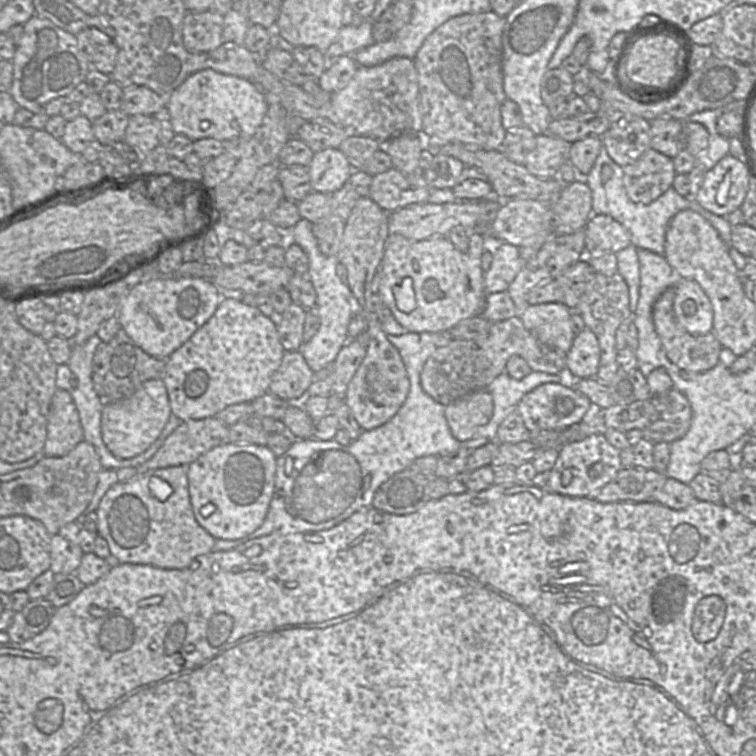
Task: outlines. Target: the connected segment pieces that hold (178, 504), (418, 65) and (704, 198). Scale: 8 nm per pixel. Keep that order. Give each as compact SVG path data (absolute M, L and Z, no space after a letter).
M186 466L151 470L127 482L116 482L95 511L98 517L96 533L107 541L115 563L188 568L195 559L212 552L216 540L195 518Z
M493 10L453 17L431 33L417 52L413 60L420 91L421 133L430 145L459 142L483 150L500 149L507 132L501 116L501 107L507 98L502 70L505 18Z
M728 154L712 169L705 172L704 182L694 199L706 210L725 216L740 208L752 182L741 158Z

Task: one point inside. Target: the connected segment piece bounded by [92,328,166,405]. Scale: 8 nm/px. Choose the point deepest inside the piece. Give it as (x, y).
(119, 367)

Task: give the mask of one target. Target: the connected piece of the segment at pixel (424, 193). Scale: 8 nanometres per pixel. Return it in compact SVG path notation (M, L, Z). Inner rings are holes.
M420 167L411 174L395 168L372 176L369 197L383 210L391 213L415 203L426 203L430 194Z

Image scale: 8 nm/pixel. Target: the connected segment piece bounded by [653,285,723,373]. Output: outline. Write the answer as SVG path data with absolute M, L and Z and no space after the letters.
M676 285L667 288L655 302L653 306L655 330L671 362L682 370L695 373L705 372L719 362L719 356L723 346L712 331L704 335L693 335L678 323L673 309L675 294Z

